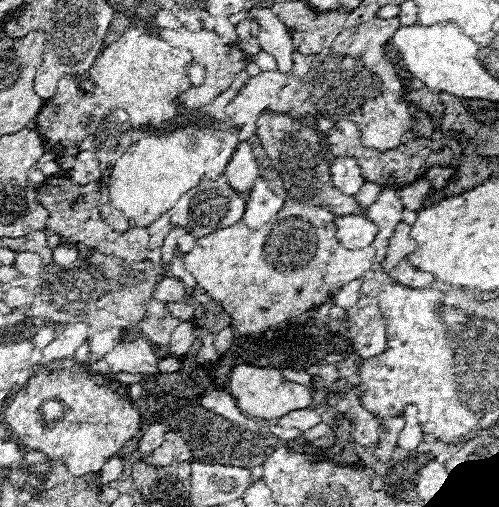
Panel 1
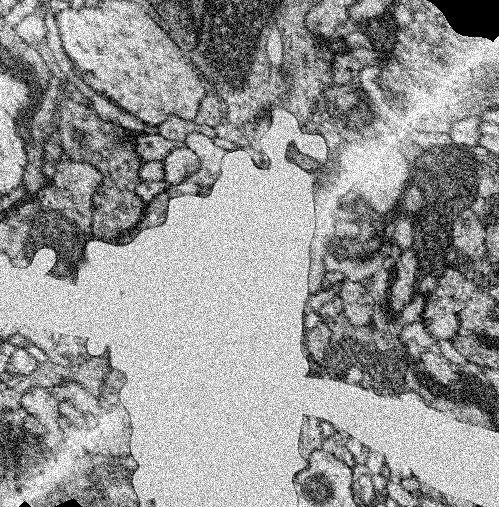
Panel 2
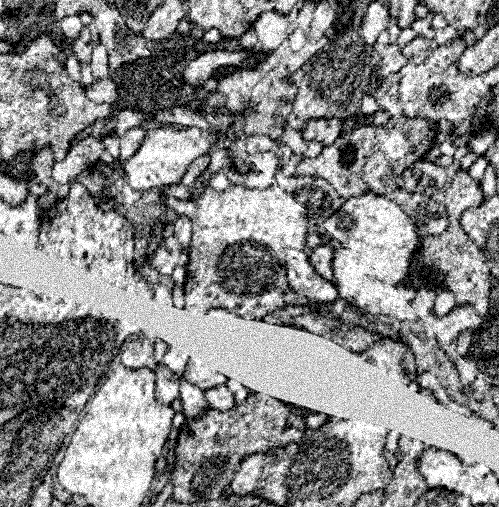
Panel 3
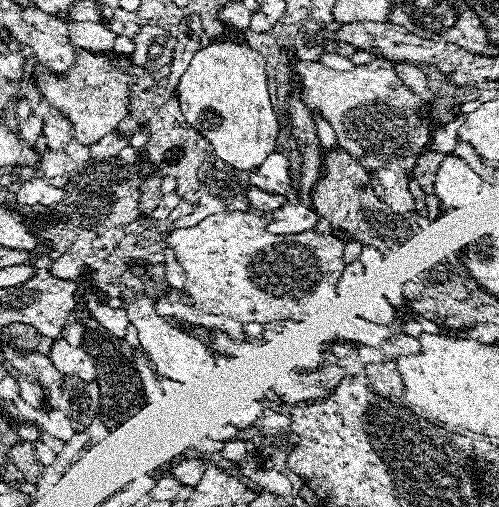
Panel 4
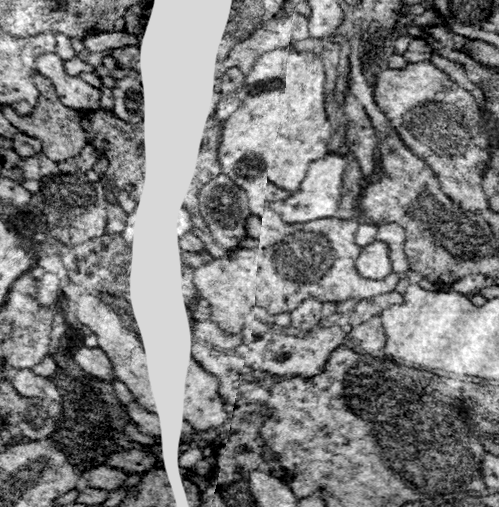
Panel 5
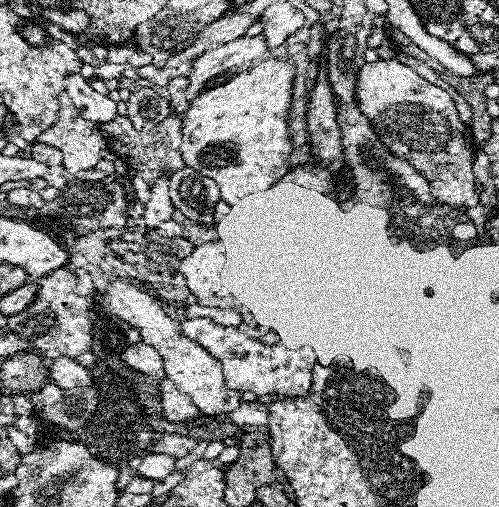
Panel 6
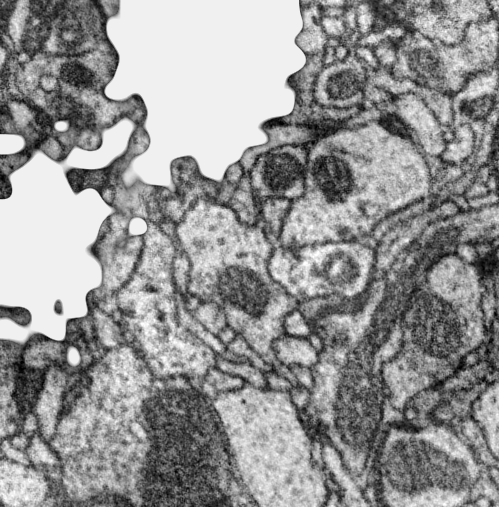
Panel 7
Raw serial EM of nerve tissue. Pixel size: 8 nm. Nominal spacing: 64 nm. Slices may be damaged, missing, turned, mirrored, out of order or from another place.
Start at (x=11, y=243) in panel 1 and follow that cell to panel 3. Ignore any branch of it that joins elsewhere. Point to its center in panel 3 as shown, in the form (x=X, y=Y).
(x=386, y=96)

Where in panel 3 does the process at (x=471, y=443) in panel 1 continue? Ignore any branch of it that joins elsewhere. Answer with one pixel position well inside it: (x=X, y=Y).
(x=21, y=225)

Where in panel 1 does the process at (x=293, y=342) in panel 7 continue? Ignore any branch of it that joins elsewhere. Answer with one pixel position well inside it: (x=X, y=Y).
(x=354, y=231)

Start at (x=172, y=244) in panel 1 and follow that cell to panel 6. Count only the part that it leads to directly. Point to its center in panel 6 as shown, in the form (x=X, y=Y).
(x=169, y=229)

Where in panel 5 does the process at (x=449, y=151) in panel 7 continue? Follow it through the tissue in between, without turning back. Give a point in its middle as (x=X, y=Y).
(x=327, y=17)

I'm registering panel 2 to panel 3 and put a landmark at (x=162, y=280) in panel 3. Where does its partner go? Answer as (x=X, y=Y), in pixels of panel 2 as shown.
(x=248, y=140)

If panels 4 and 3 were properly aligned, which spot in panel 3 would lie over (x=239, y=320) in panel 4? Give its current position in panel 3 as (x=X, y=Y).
(x=196, y=224)

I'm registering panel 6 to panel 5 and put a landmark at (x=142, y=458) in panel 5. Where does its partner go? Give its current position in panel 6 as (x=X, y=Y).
(x=180, y=448)

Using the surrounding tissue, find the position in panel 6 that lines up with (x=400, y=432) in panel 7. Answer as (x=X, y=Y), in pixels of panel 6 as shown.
(x=496, y=216)

